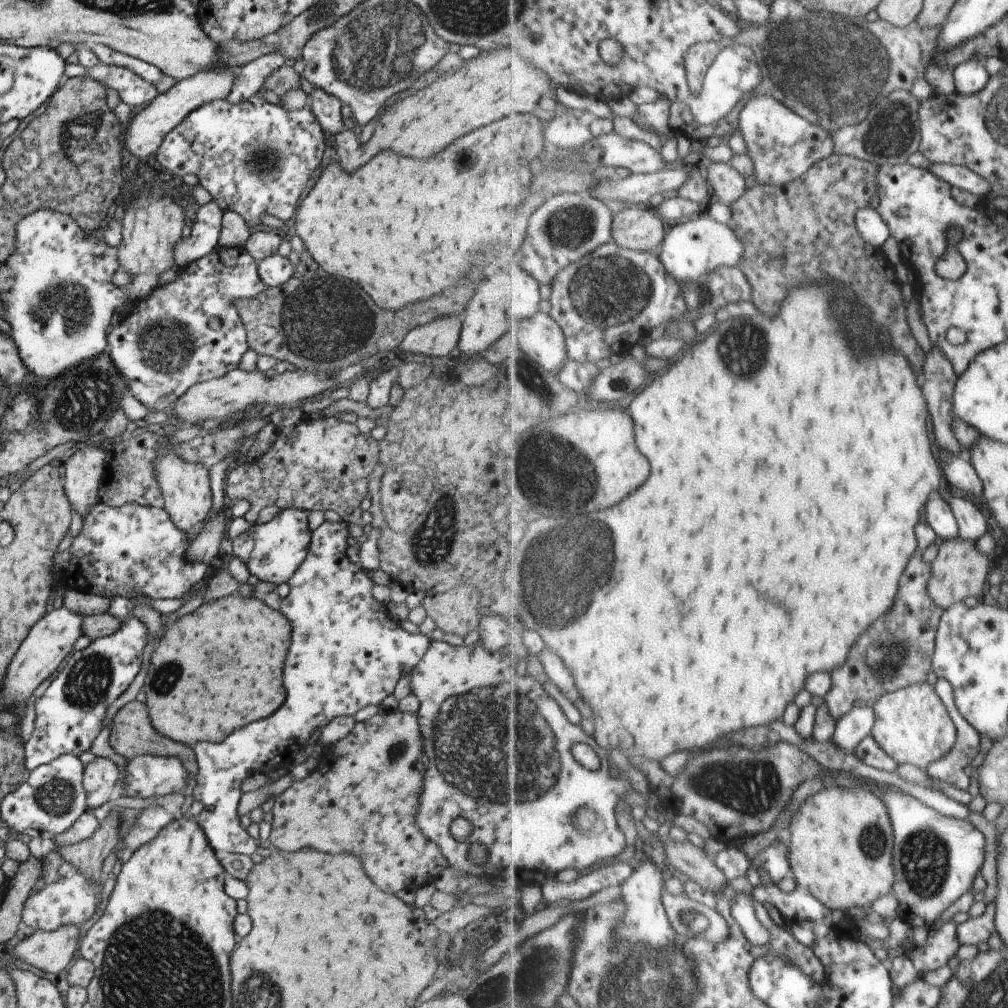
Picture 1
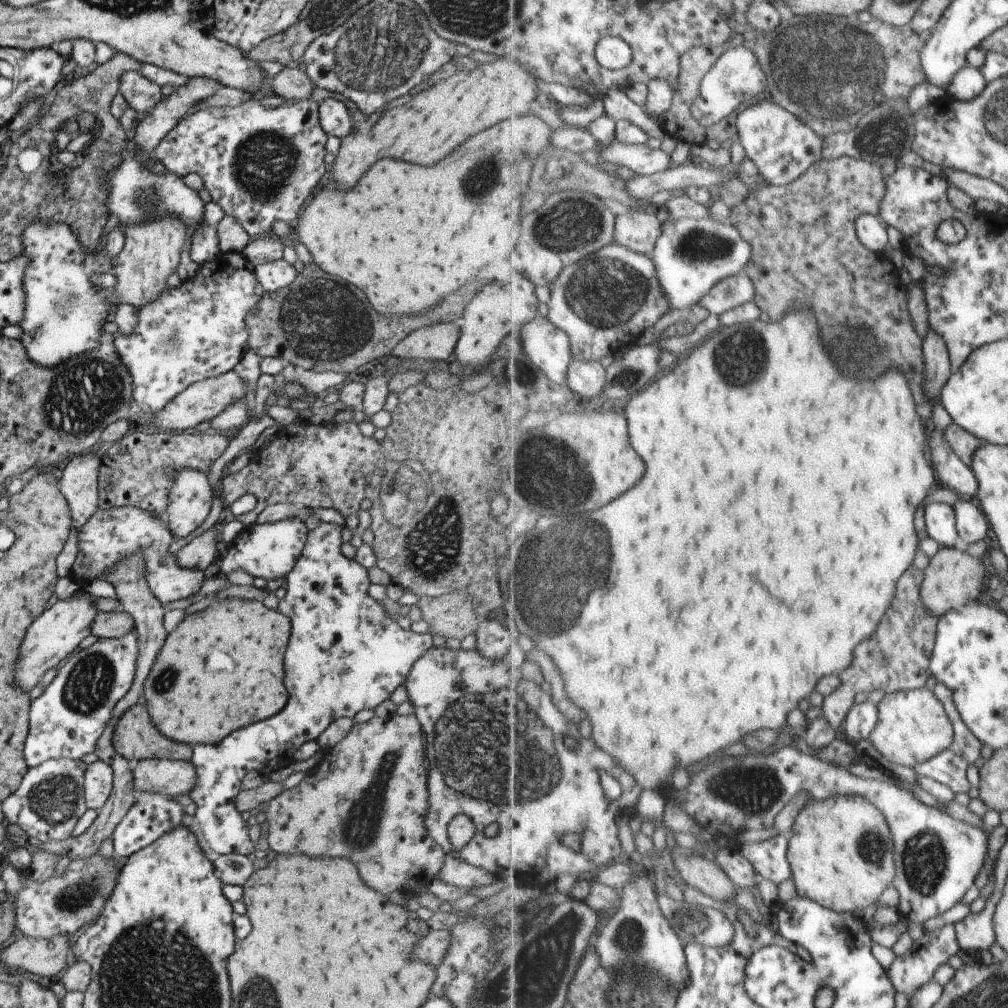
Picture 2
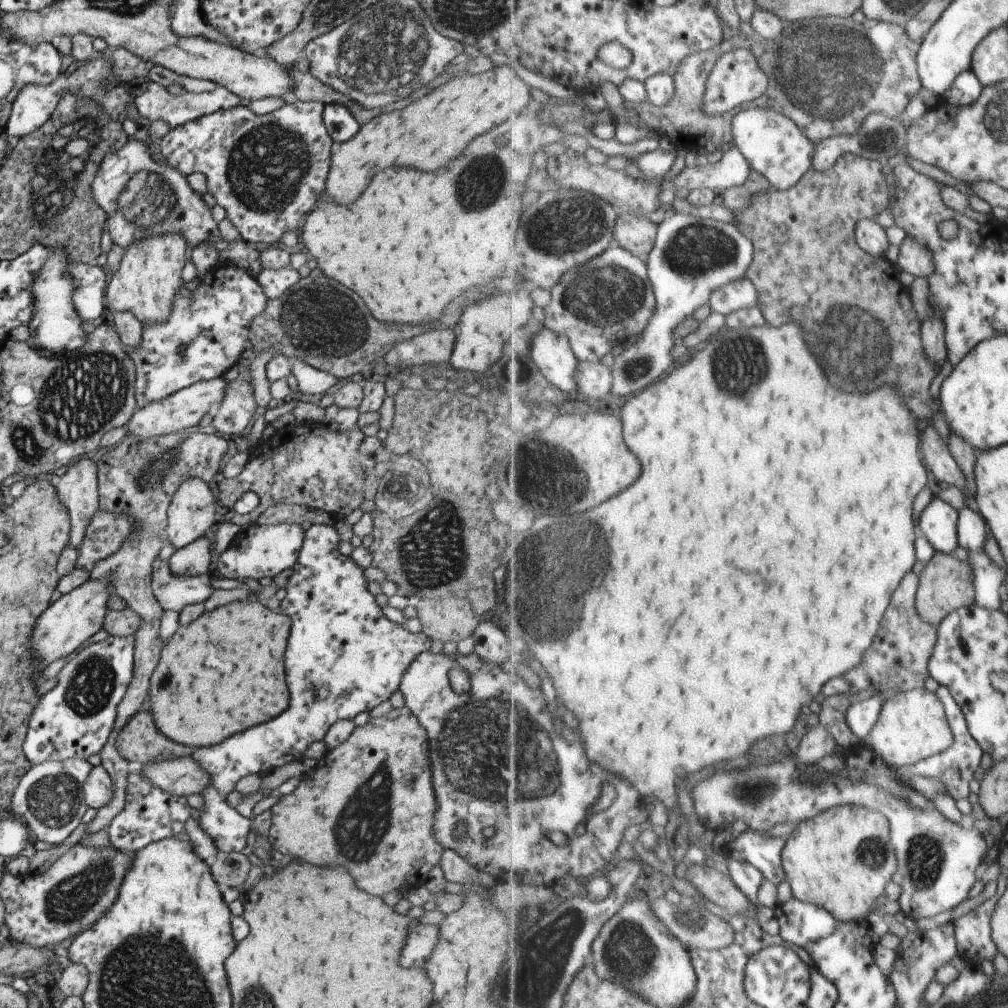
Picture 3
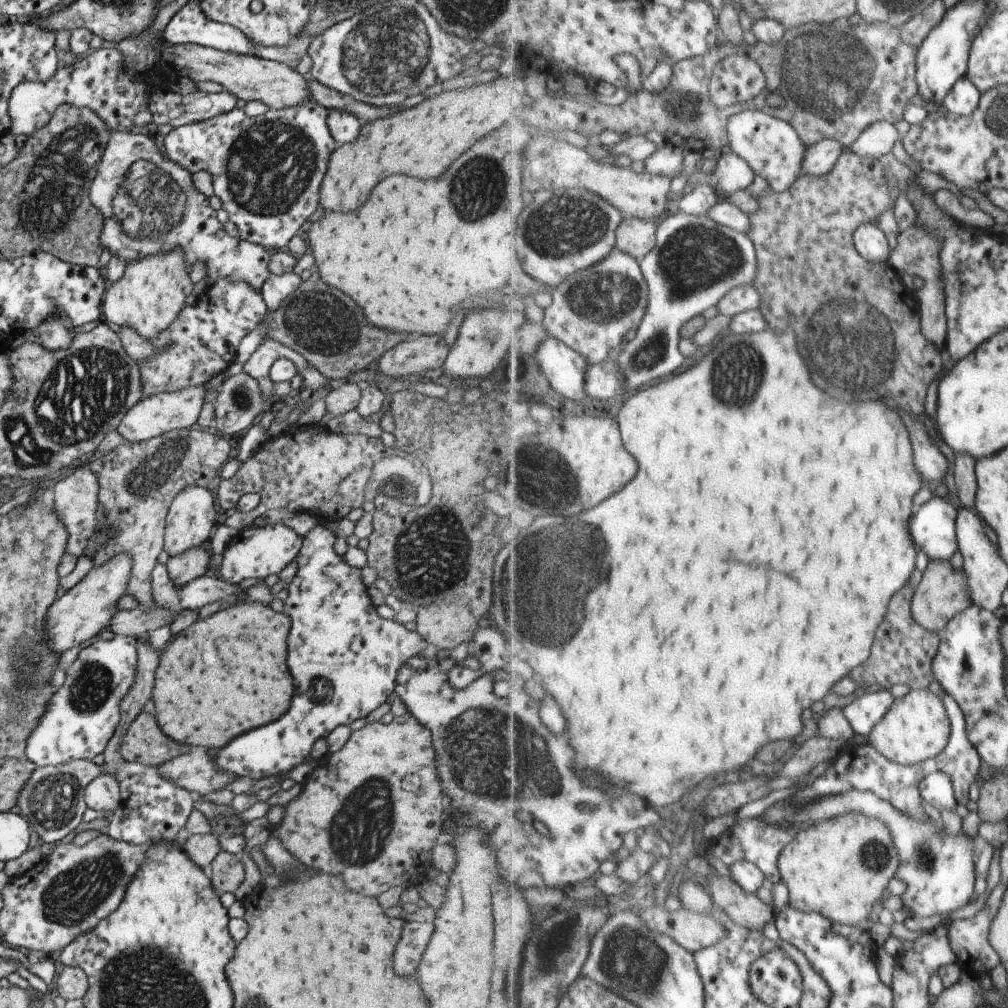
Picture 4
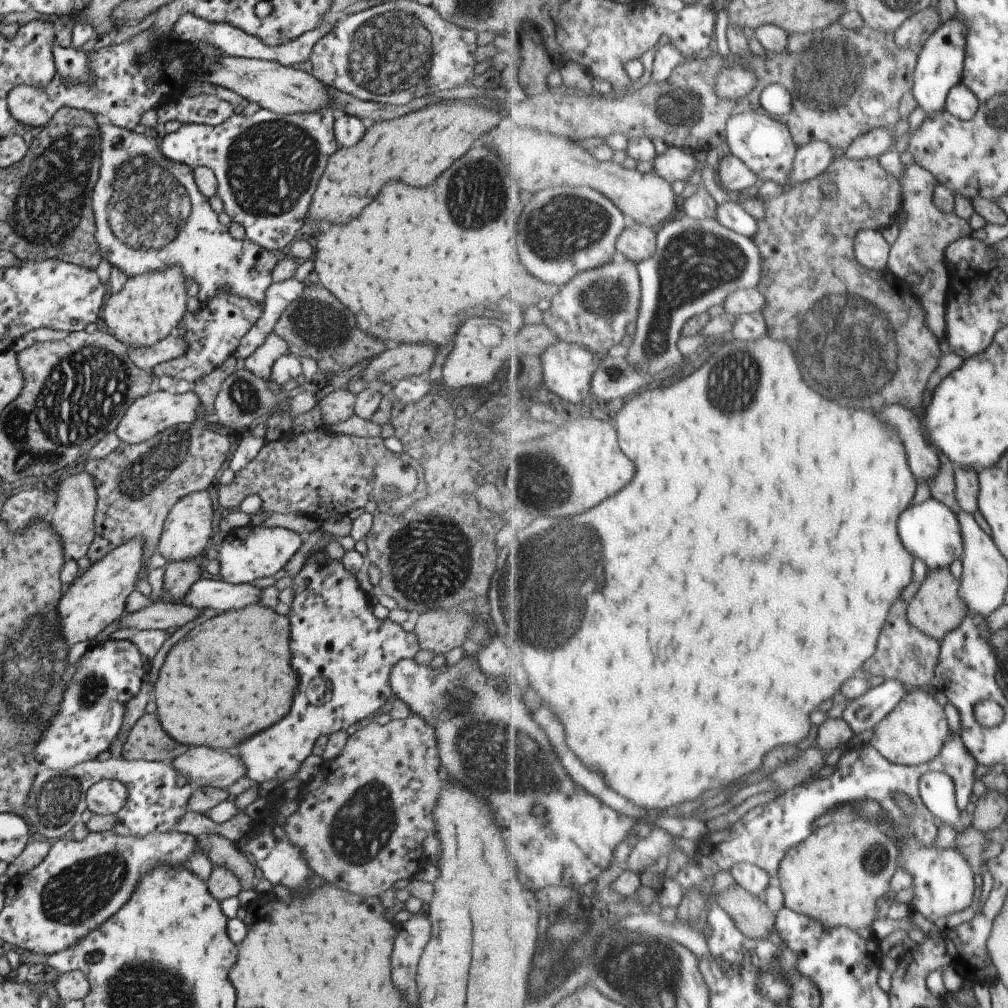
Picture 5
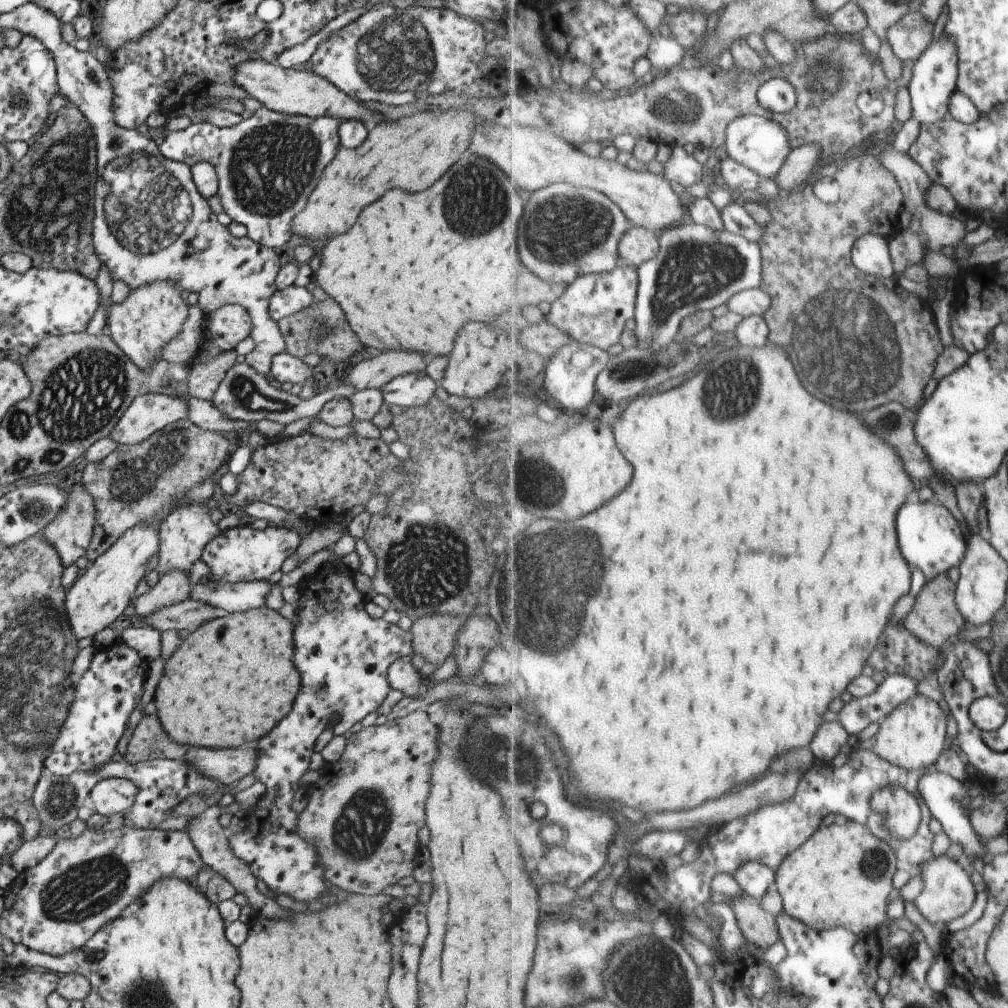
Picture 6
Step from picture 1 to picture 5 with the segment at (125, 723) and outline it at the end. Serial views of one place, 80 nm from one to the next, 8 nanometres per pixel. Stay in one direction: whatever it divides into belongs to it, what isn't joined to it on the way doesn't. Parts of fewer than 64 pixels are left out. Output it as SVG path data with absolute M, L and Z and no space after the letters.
M143 713L130 728L121 756L128 761L170 762L183 754L187 746L181 746L161 728L154 713Z

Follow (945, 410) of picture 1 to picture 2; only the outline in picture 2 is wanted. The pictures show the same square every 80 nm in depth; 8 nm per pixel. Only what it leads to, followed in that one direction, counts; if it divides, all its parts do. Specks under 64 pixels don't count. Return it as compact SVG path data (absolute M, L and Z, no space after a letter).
M929 329L924 338L924 364L927 380L924 380L924 391L931 404L942 404L942 390L947 386L954 373L950 352L943 337L933 329Z

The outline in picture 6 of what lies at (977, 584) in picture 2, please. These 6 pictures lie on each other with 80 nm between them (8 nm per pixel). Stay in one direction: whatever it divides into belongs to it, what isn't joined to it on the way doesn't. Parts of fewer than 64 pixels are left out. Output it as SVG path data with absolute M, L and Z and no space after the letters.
M947 573L926 582L915 599L912 610L903 620L905 626L922 641L942 650L951 638L967 627L966 618L958 607L956 600L958 583L953 582Z

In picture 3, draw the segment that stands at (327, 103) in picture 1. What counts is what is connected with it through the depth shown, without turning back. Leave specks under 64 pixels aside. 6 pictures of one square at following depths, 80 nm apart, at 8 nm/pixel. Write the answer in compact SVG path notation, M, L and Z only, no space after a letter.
M339 103L324 105L321 118L322 125L335 146L352 137L360 127L348 108Z

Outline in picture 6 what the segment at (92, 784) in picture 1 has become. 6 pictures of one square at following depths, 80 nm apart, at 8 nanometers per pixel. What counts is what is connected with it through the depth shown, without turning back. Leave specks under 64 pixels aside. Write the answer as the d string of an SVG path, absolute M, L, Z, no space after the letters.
M109 777L95 783L89 791L89 800L100 815L122 813L131 806L135 785L125 779Z

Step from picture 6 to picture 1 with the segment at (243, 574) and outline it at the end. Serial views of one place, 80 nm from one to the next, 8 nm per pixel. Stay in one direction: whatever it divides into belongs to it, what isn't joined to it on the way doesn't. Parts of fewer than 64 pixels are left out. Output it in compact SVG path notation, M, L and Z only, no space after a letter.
M295 508L281 509L281 512L265 524L250 525L245 532L232 541L231 557L242 560L249 573L259 581L280 585L287 583L295 568L307 554L310 531L307 528L307 512Z

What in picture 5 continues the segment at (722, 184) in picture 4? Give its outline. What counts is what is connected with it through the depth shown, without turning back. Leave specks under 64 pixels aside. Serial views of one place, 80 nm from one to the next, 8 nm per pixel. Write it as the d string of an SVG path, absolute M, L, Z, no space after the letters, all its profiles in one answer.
M733 154L720 156L718 164L719 184L732 196L739 196L745 188L757 184L758 174Z

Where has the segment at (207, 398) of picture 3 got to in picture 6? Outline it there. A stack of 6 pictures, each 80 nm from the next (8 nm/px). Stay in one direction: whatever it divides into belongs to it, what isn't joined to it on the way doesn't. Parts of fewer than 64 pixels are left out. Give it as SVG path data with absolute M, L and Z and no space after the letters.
M167 393L136 396L109 434L117 444L134 445L168 424L187 419L188 404Z

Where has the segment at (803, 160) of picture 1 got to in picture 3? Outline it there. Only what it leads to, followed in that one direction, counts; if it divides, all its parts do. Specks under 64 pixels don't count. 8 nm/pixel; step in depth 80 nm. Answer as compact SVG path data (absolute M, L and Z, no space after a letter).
M757 105L741 107L732 120L732 138L735 146L739 147L747 157L751 168L758 170L776 189L787 190L795 186L813 166L817 144L789 115L779 112L773 107L757 107Z

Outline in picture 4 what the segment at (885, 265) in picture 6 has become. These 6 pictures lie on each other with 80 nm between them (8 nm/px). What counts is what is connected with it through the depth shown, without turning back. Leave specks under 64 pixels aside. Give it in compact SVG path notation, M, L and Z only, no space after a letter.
M872 221L863 223L855 231L854 241L863 258L869 262L887 264L891 248L885 232L877 226L877 223Z

